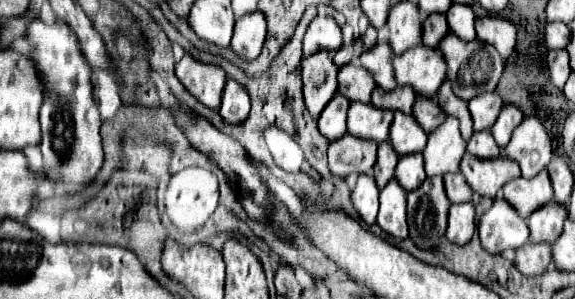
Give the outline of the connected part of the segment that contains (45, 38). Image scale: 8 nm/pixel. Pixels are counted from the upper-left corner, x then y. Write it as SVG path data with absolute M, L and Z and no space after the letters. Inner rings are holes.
M28 18L26 38L34 44L34 52L30 58L38 66L38 74L42 74L42 86L46 90L46 98L40 108L40 124L42 124L42 154L44 154L44 170L54 180L66 182L66 192L76 192L82 184L88 184L96 178L104 154L100 142L100 112L94 100L92 86L92 68L86 62L86 56L80 52L76 34L64 22L44 22L40 18Z

